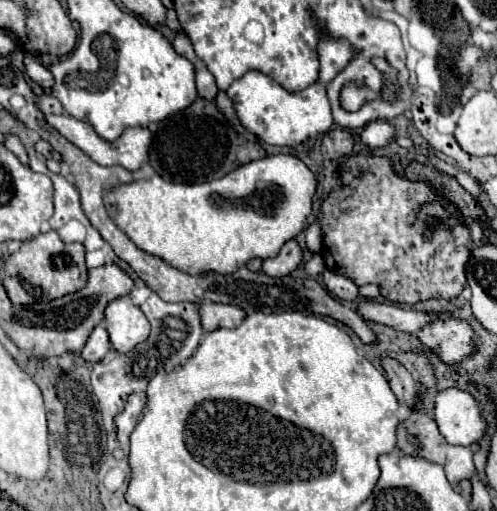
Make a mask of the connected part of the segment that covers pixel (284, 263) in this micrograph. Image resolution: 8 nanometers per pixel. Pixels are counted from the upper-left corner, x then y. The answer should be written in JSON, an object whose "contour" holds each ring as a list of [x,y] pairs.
{"contour":[[[289,240],[283,244],[281,252],[275,258],[267,258],[263,260],[263,272],[267,276],[287,276],[291,274],[303,260],[303,250],[297,244],[297,240]]]}

